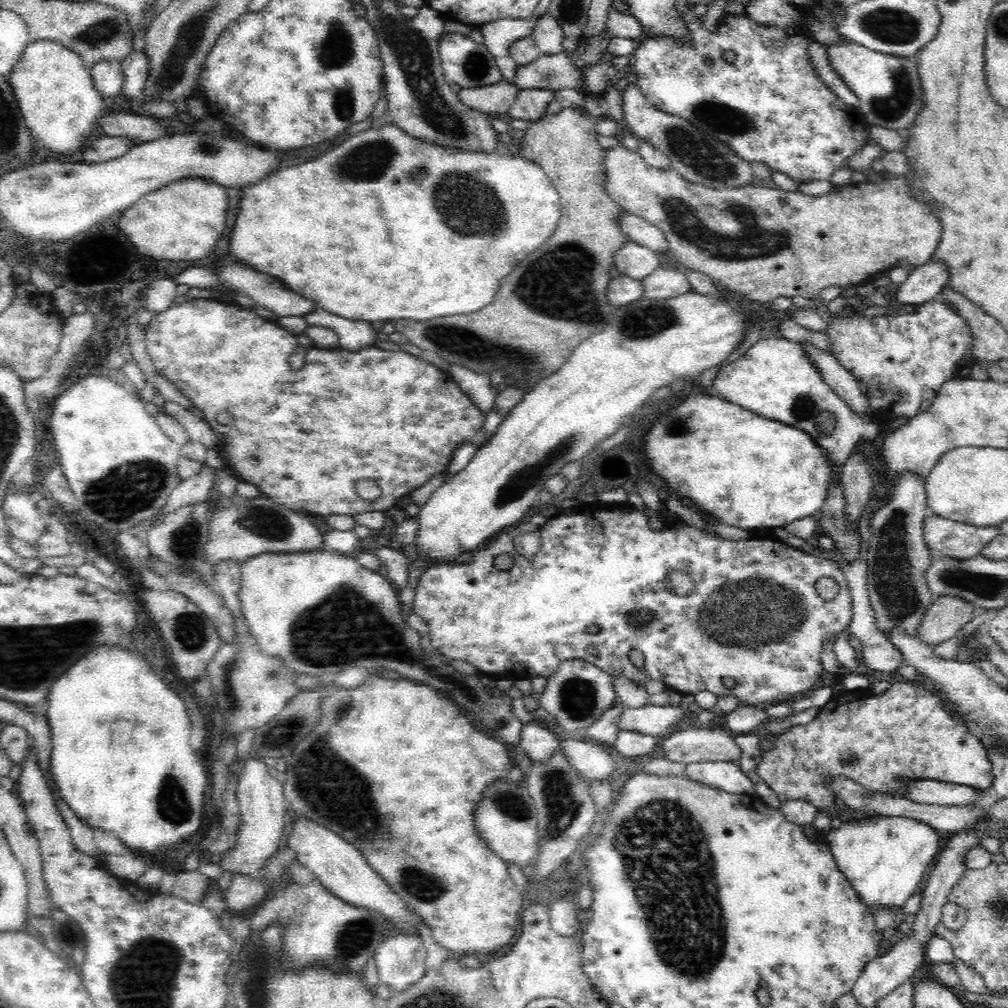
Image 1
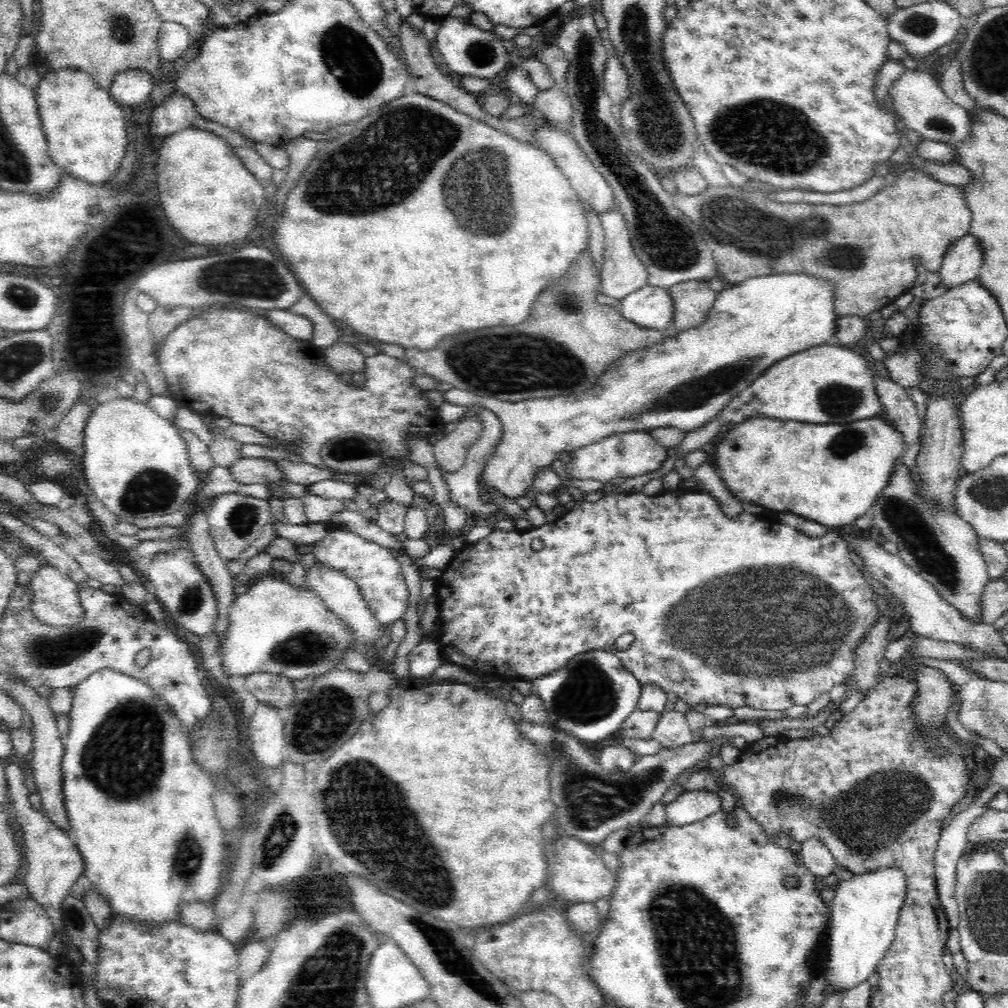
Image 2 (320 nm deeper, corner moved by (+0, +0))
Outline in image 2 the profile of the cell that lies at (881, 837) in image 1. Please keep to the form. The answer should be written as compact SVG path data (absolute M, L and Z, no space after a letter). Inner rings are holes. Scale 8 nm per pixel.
M878 868L866 874L853 874L848 880L841 880L835 889L831 907L829 930L829 953L822 961L821 974L827 987L844 995L852 988L867 982L877 972L880 960L888 952L895 936L895 928L902 910L907 882L899 868Z

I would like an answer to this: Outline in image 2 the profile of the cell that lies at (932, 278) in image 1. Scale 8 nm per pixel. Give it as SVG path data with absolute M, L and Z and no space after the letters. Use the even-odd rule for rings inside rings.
M968 233L956 239L944 255L940 272L941 283L950 289L974 280L980 274L984 251L976 236Z

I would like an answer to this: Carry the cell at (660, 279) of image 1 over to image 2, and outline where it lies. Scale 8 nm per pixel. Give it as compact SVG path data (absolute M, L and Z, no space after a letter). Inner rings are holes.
M689 280L668 290L674 299L673 330L686 330L704 324L717 298L717 293L706 281Z

